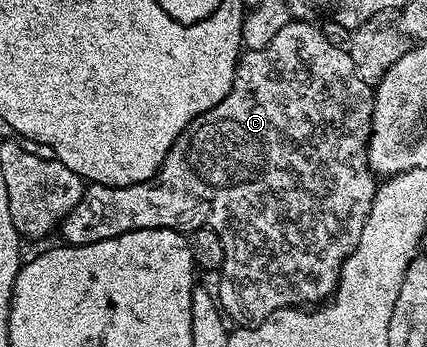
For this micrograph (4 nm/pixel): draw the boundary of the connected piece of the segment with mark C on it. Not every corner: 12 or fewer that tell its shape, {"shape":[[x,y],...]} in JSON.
{"shape":[[321,26],[246,51],[71,247],[210,227],[238,325],[318,305],[368,221],[371,84]]}

